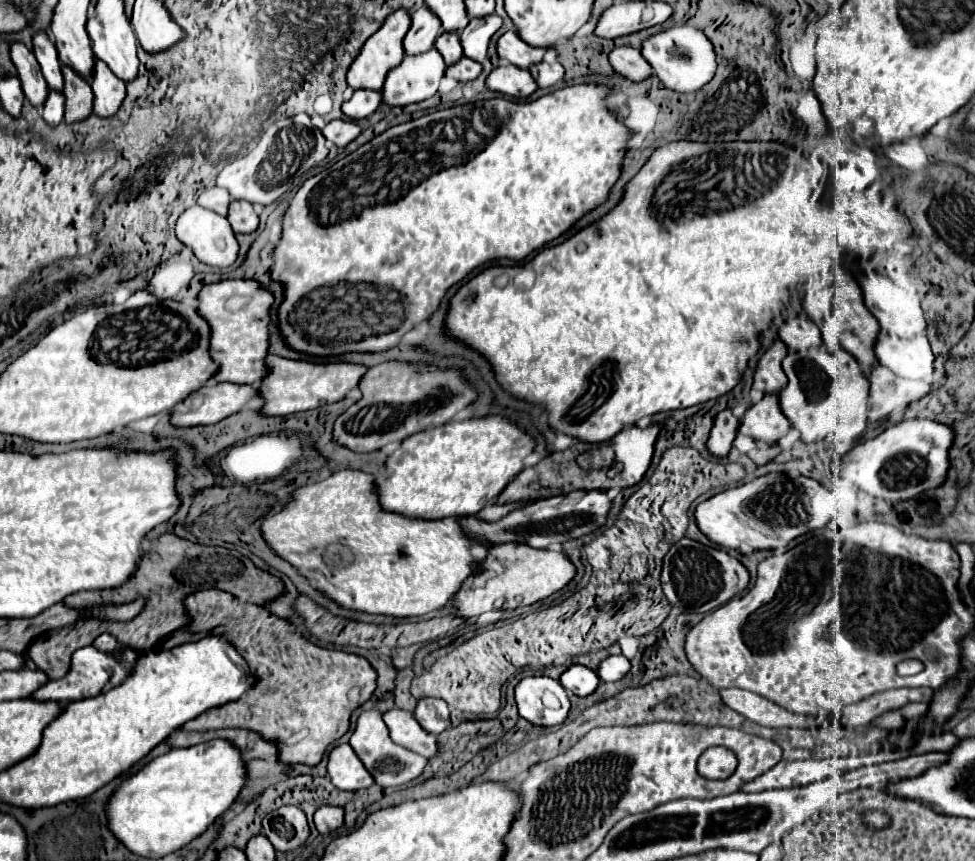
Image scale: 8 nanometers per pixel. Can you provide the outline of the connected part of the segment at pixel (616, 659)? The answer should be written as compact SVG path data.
M613 655L601 663L597 673L601 681L619 681L629 673L629 669L631 669L631 661L625 655Z

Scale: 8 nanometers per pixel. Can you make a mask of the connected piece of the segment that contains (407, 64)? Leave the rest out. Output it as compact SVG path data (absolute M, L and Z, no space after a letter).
M437 49L423 55L405 57L401 65L387 73L381 89L383 103L391 107L405 107L435 95L441 77L445 75L445 63Z

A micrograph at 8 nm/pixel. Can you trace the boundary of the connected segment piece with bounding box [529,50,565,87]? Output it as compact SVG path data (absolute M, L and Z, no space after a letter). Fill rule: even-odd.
M548 50L546 51L541 63L537 63L537 65L529 67L531 77L535 79L537 87L551 87L551 85L555 85L557 81L561 81L561 79L563 79L565 69L559 65L557 60L555 61L552 59L553 56L551 57L551 50ZM545 56L550 56L550 58L546 58L545 60Z

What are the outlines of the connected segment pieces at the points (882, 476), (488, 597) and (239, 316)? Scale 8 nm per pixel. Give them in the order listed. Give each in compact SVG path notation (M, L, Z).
M929 419L903 421L897 427L885 429L875 439L859 443L841 461L833 461L833 473L857 481L859 489L875 497L887 501L909 501L923 491L941 487L949 471L949 449L953 439L955 431L949 425Z
M503 543L491 549L479 571L467 577L455 595L457 615L469 619L491 609L515 609L541 601L563 589L577 573L565 551L543 551L527 547L525 543Z
M223 279L205 285L199 293L199 313L211 325L211 357L219 365L215 381L257 385L267 375L267 355L271 347L271 329L275 295L255 279Z

